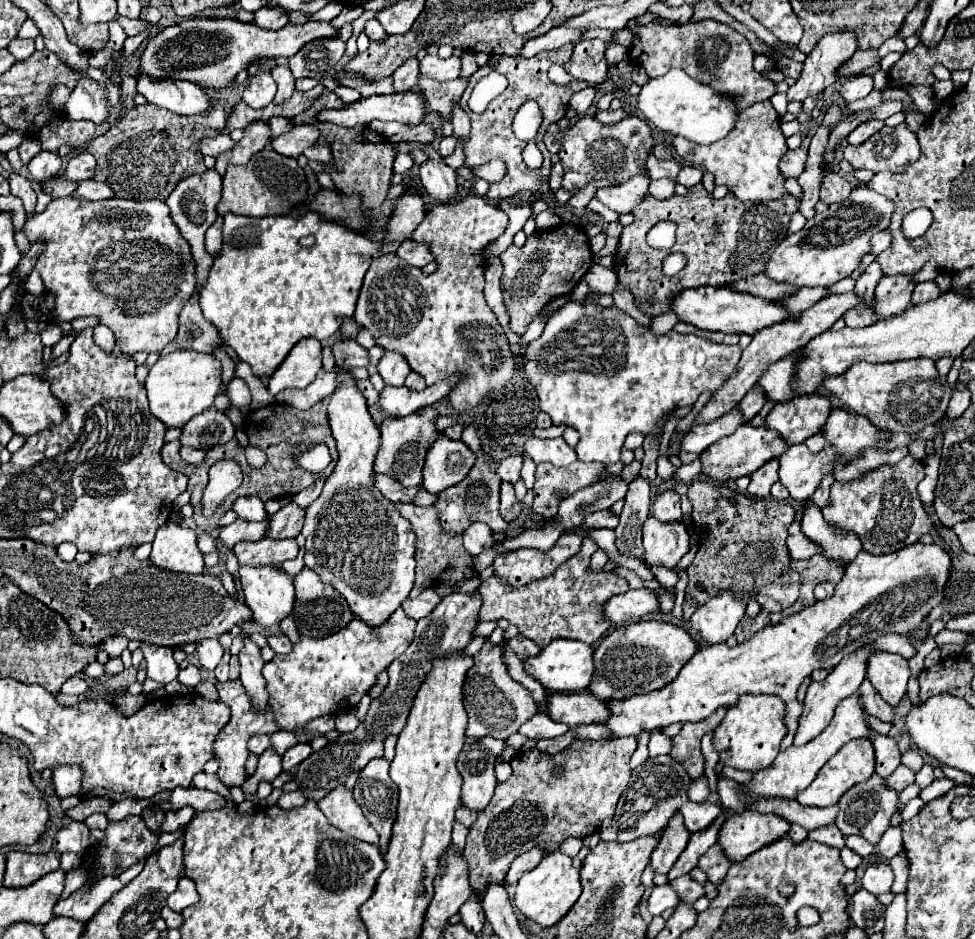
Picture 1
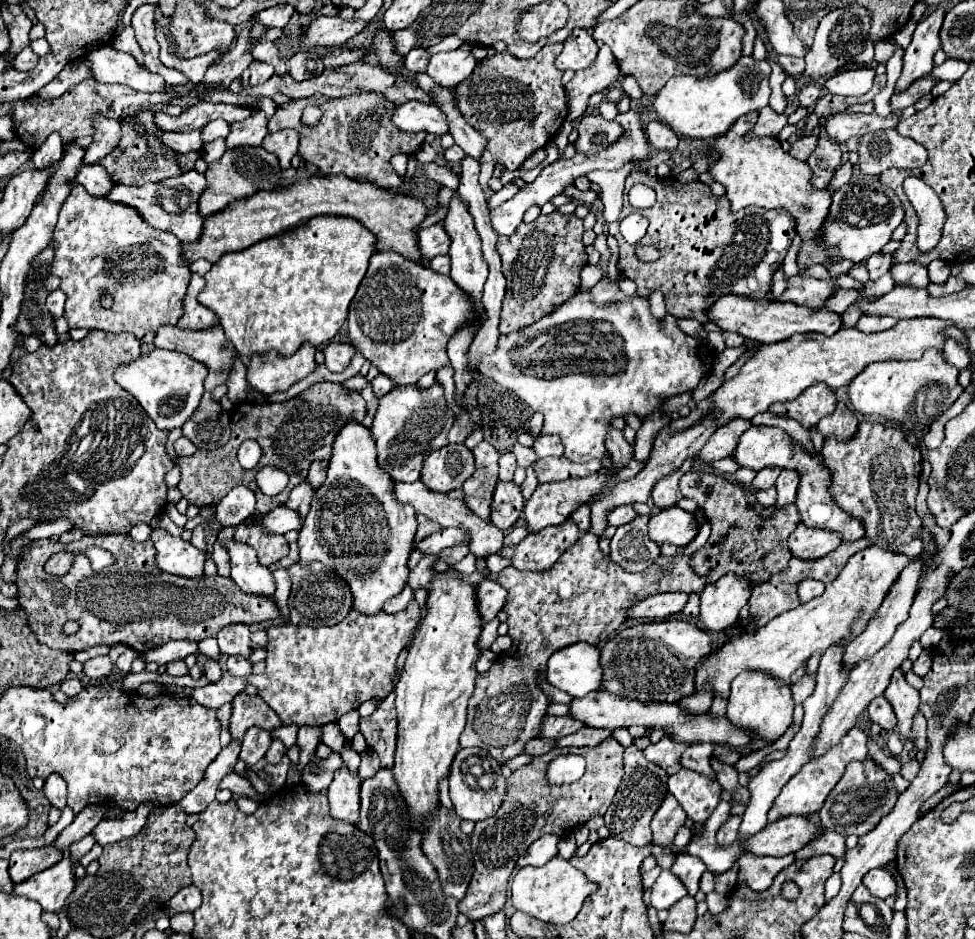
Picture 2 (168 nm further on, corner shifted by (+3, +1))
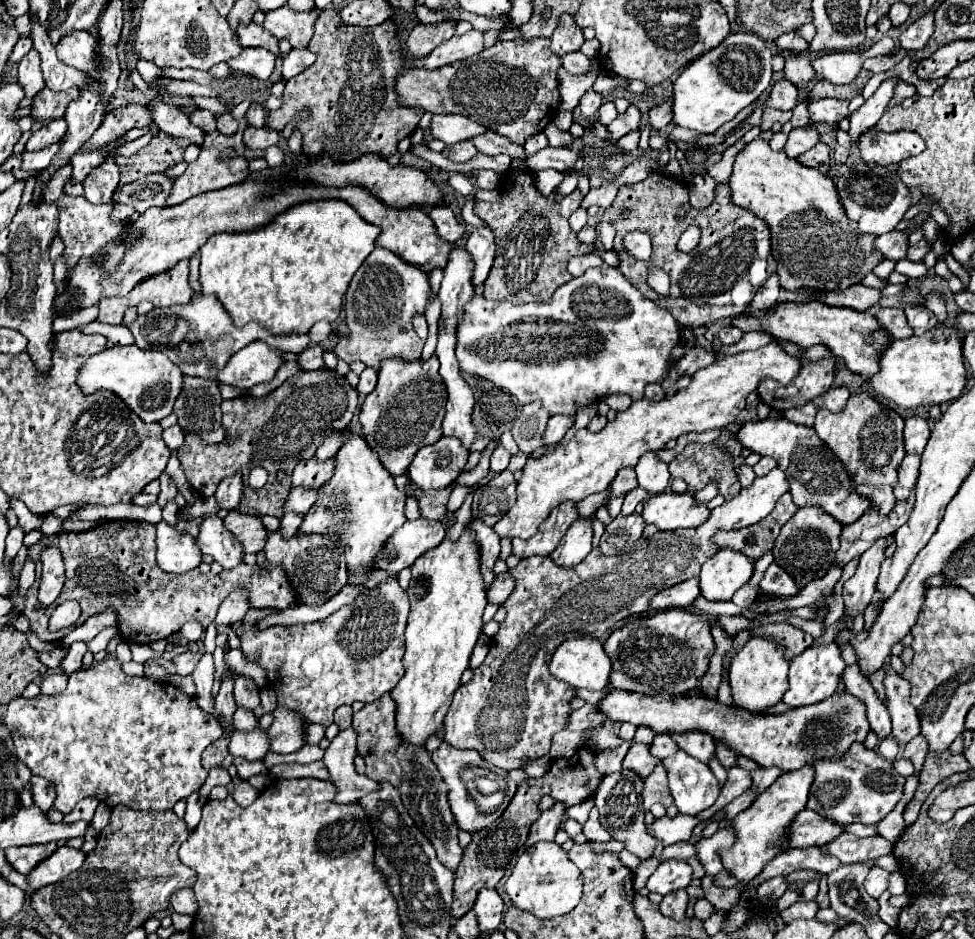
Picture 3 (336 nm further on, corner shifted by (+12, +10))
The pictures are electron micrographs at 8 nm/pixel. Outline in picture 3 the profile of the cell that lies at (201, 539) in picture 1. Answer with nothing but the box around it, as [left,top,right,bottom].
[162,500,179,527]

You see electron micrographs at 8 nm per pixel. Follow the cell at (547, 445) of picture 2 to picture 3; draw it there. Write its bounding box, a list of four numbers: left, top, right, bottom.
[545,416,575,446]

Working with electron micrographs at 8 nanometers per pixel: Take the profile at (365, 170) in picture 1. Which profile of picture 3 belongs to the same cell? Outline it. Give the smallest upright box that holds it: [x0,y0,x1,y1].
[267,10,425,164]

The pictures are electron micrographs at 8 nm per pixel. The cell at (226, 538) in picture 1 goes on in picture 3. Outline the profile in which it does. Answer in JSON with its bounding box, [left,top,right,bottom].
[285,488,319,514]

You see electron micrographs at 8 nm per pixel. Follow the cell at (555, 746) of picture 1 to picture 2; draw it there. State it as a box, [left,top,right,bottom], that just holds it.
[556,727,610,747]

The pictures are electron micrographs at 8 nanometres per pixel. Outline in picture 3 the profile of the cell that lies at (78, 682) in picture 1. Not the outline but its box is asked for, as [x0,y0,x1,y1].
[41,670,67,694]

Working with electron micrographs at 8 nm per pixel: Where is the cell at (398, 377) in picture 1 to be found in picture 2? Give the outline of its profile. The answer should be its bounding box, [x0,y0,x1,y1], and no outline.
[372,373,396,397]

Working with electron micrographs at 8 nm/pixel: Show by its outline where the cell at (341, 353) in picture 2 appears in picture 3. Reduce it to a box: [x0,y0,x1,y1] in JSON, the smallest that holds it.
[297,346,323,370]

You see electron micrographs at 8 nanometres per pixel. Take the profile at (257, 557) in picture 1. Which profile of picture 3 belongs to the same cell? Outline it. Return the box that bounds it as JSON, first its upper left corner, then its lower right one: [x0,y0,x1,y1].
[223,510,265,552]

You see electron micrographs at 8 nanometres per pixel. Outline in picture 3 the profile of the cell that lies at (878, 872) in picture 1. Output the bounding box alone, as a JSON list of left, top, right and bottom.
[865,866,889,898]

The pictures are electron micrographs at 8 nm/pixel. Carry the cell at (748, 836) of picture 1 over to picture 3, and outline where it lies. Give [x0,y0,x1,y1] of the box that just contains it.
[789,810,845,848]

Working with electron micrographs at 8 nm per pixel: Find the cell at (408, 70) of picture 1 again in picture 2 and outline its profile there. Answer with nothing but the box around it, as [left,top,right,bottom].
[404,49,430,73]

